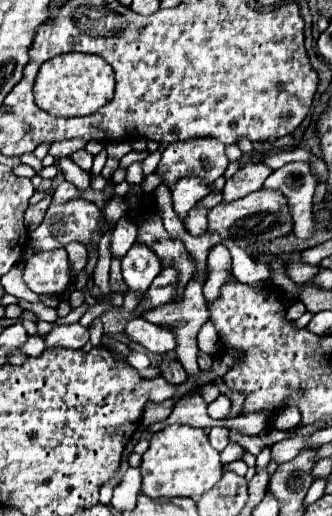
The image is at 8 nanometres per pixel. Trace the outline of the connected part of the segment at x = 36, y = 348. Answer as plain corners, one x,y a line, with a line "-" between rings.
28,337
28,341
22,347
22,351
26,351
32,357
38,357
44,349
46,349
46,343
44,343
42,337

